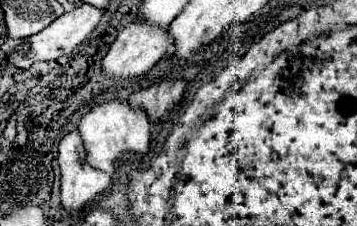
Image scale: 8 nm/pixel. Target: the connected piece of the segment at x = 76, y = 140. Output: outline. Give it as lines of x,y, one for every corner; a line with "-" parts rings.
77,128
61,138
57,160
61,168
61,204
65,210
85,208
111,184
109,174
87,164
85,144

